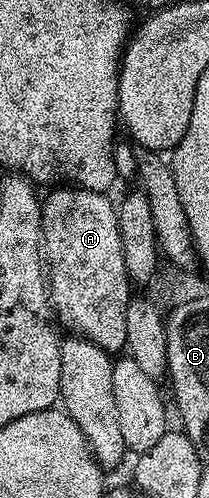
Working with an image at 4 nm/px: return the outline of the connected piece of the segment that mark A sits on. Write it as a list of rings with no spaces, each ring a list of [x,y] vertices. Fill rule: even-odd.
[[[59,186],[52,189],[52,192],[47,198],[44,197],[42,201],[40,212],[42,214],[42,238],[45,267],[48,273],[48,291],[51,294],[52,307],[58,320],[58,323],[67,328],[66,331],[74,335],[83,336],[97,346],[108,352],[108,354],[120,353],[127,342],[127,335],[125,329],[125,314],[128,310],[128,302],[131,299],[131,284],[127,278],[127,271],[125,270],[124,254],[121,249],[120,228],[117,226],[117,208],[116,205],[108,199],[109,196],[102,192],[86,191],[84,188],[77,188],[74,186]]]

